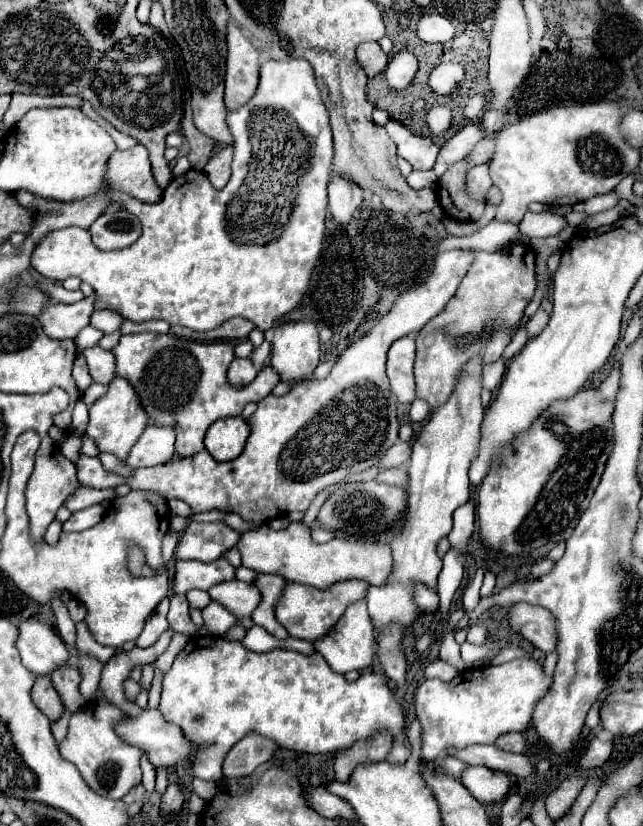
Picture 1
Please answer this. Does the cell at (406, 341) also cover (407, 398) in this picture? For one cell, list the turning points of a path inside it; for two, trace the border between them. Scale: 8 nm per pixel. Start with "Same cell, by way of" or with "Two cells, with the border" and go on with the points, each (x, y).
Same cell, by way of (392, 373)

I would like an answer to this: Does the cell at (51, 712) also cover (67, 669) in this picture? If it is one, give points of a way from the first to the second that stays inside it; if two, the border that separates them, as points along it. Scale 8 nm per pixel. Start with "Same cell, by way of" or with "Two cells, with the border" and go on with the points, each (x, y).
Two cells, with the border (50, 676), (53, 686), (55, 687), (55, 690), (59, 693), (62, 703), (64, 704), (64, 709)

